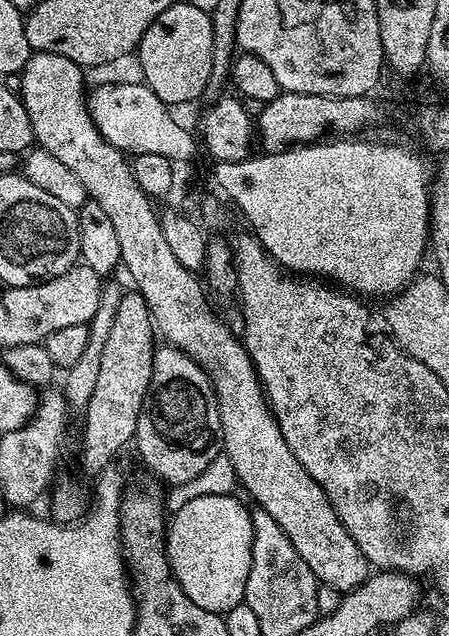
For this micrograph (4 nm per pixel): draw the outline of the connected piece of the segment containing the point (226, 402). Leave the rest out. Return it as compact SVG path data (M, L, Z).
M31 52L20 74L20 96L28 111L28 119L32 123L35 142L41 149L48 151L48 155L60 159L60 163L64 163L75 173L76 179L84 183L87 198L98 205L115 225L122 256L121 268L124 273L126 269L127 275L134 280L133 288L148 303L150 313L154 316L154 328L160 334L161 340L187 353L210 376L216 403L220 407L221 448L224 450L224 457L230 460L239 483L255 501L253 504L268 511L268 515L272 515L272 519L280 523L280 531L288 535L292 547L296 547L297 553L300 554L300 559L304 559L304 563L312 567L321 584L336 587L336 591L344 595L351 593L370 578L370 561L360 551L360 547L356 547L356 539L348 535L344 523L340 523L320 483L316 483L316 479L312 479L312 475L308 475L308 471L300 467L300 459L296 459L296 455L292 455L292 447L284 443L284 435L280 435L280 427L266 401L266 392L262 389L260 379L256 375L256 367L248 355L246 346L242 344L239 334L235 330L233 333L214 314L214 309L210 306L211 298L203 282L199 278L198 282L191 269L184 267L184 263L180 263L180 259L172 255L168 242L164 240L164 231L160 227L159 210L154 210L155 202L140 187L140 183L136 183L136 175L127 154L113 146L94 125L87 105L88 84L86 85L86 77L82 73L85 73L83 66L72 63L72 59L64 59L64 55Z

